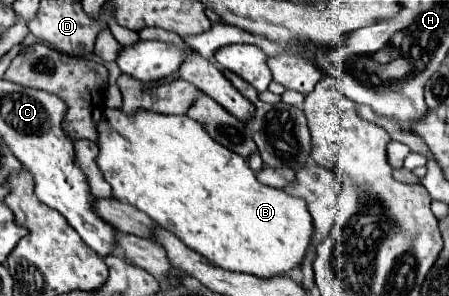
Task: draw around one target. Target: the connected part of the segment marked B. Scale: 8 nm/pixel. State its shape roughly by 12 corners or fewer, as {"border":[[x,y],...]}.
{"border":[[119,109],[97,165],[115,197],[211,263],[303,263],[305,201],[185,115]]}

